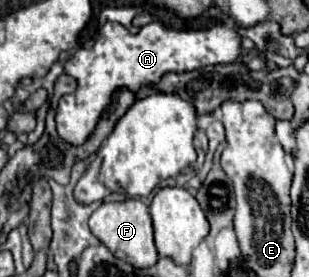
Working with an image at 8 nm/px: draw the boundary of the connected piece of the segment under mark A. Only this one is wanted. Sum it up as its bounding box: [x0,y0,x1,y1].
[55,23,241,145]

